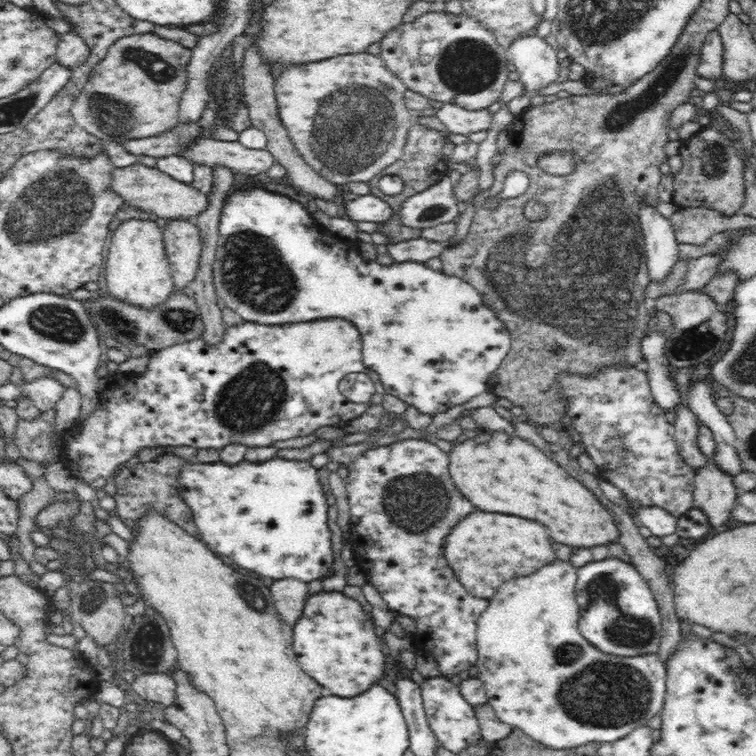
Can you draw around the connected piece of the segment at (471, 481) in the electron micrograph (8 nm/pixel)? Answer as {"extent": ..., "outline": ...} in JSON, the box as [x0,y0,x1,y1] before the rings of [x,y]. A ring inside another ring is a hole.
{"extent":[447,430,618,548],"outline":[[[502,430],[479,431],[479,435],[468,438],[461,442],[452,442],[452,448],[447,452],[448,472],[456,488],[464,494],[476,508],[484,512],[500,512],[500,514],[516,514],[528,520],[540,522],[550,540],[559,544],[568,545],[572,548],[584,546],[604,545],[608,540],[618,540],[618,531],[612,524],[612,513],[587,489],[586,486],[578,484],[578,481],[567,473],[556,461],[552,460],[544,451],[540,450],[530,441],[510,435]]]}

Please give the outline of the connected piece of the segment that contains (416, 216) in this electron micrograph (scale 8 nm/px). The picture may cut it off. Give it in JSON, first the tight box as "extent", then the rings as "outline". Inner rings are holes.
{"extent":[401,177,461,229],"outline":[[[443,177],[431,188],[404,200],[401,220],[405,225],[421,229],[456,221],[461,214],[458,203],[453,185]]]}

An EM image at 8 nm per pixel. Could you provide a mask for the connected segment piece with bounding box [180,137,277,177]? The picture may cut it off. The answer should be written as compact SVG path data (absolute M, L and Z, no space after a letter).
M201 137L192 146L182 150L180 155L186 159L196 161L196 164L224 165L232 169L233 173L246 174L252 177L264 177L267 170L276 164L276 157L267 149L251 149L240 141L220 141Z

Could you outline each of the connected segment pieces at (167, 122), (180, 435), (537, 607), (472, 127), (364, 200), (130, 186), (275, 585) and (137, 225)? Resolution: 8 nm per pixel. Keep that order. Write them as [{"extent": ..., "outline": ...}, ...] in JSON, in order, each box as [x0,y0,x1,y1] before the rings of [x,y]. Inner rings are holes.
[{"extent":[71,32,191,141],"outline":[[[152,32],[131,34],[116,40],[107,48],[105,58],[94,64],[91,78],[85,84],[84,90],[76,95],[71,109],[74,121],[82,130],[86,130],[88,134],[96,134],[96,136],[107,134],[108,138],[113,138],[117,141],[155,137],[173,129],[181,123],[179,106],[182,93],[186,91],[189,82],[187,67],[190,60],[191,50],[181,44],[172,42],[172,40],[160,38],[160,36]],[[154,60],[166,62],[174,70],[174,76],[168,78],[168,80],[156,80],[150,74],[150,70],[146,68],[146,62],[154,62]]]},{"extent":[59,317,385,491],"outline":[[[328,317],[326,320],[320,318],[320,322],[296,322],[292,326],[266,326],[264,324],[246,322],[239,326],[228,327],[224,338],[221,339],[217,346],[207,346],[203,339],[190,340],[153,352],[143,372],[124,374],[117,371],[113,373],[112,379],[107,382],[107,386],[110,387],[99,389],[98,406],[91,410],[79,424],[77,424],[76,420],[70,428],[59,435],[60,459],[67,465],[68,470],[73,473],[73,476],[78,481],[82,480],[96,491],[104,487],[106,480],[117,470],[118,466],[124,465],[143,448],[193,446],[196,448],[222,449],[224,445],[232,444],[233,442],[242,443],[247,447],[276,446],[276,442],[288,442],[288,438],[300,438],[300,436],[312,434],[314,430],[320,430],[320,426],[343,428],[343,426],[352,422],[352,419],[356,418],[356,416],[362,416],[372,404],[380,404],[385,393],[385,388],[382,388],[382,381],[374,380],[376,390],[374,390],[369,400],[356,403],[346,399],[346,394],[343,395],[340,392],[338,384],[350,372],[368,374],[368,367],[363,363],[360,331],[357,330],[357,327],[352,322],[344,322],[340,317]]]},{"extent":[476,559,665,749],"outline":[[[556,559],[534,573],[527,574],[526,577],[516,577],[511,581],[506,581],[496,594],[488,600],[488,606],[480,613],[476,621],[476,648],[478,652],[477,678],[482,681],[487,697],[487,704],[492,706],[496,716],[509,724],[514,729],[524,731],[529,737],[546,745],[551,749],[575,749],[576,747],[586,745],[591,742],[611,743],[618,741],[619,738],[626,737],[636,727],[647,726],[648,721],[659,714],[663,708],[665,697],[665,667],[663,660],[656,654],[637,655],[636,657],[616,657],[613,655],[604,655],[596,647],[590,644],[580,632],[579,619],[581,616],[580,607],[576,599],[577,570],[569,561],[560,561]]]},{"extent":[435,103,493,136],"outline":[[[454,103],[442,106],[440,110],[437,110],[435,116],[448,128],[450,133],[462,134],[462,136],[487,130],[490,128],[493,119],[488,110],[468,111]]]},{"extent":[343,193,391,225],"outline":[[[372,193],[358,195],[352,200],[344,200],[343,208],[347,218],[358,225],[361,222],[381,223],[391,215],[388,203]]]},{"extent":[110,162,207,219],"outline":[[[136,162],[125,167],[112,167],[111,171],[110,191],[118,195],[125,204],[140,212],[151,212],[160,218],[190,219],[207,208],[207,195],[196,191],[196,188],[190,187],[189,184],[172,179],[155,166],[142,166]]]},{"extent":[270,578,308,626],"outline":[[[296,578],[277,579],[270,584],[270,593],[275,601],[276,610],[290,626],[300,616],[308,598],[306,585]]]},{"extent":[101,220,175,310],"outline":[[[128,220],[113,232],[105,262],[105,277],[101,280],[109,296],[143,310],[154,310],[170,300],[175,293],[174,281],[162,234],[162,226],[150,220]]]}]

